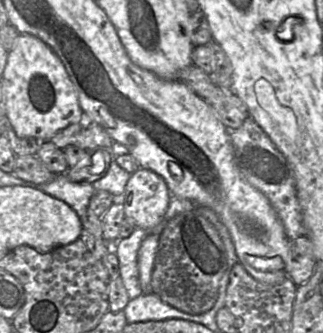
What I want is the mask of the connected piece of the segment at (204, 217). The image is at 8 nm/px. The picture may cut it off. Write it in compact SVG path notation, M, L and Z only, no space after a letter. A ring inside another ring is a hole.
M196 207L169 220L160 235L154 267L151 276L150 292L157 295L167 305L190 315L209 311L220 298L225 298L231 268L238 263L235 248L226 226L211 209Z

